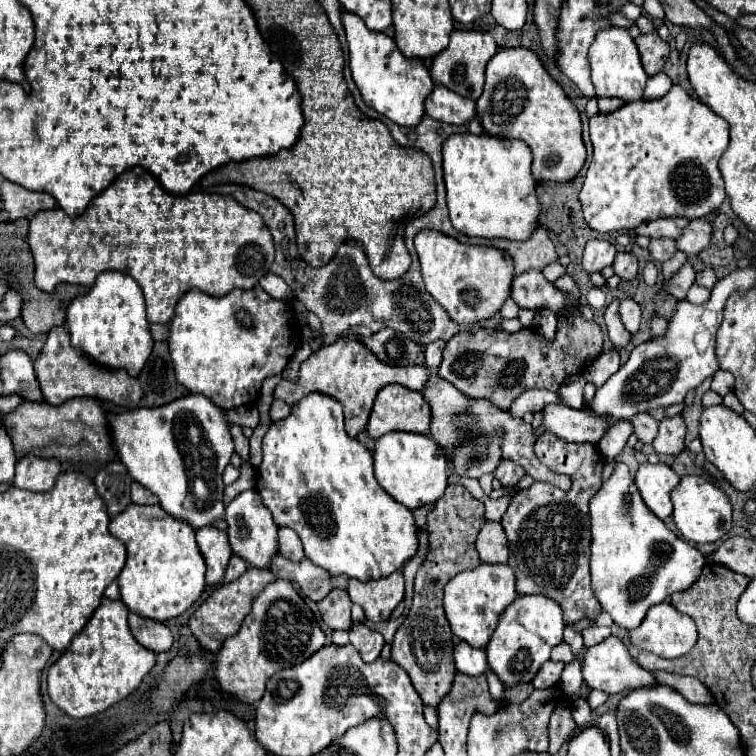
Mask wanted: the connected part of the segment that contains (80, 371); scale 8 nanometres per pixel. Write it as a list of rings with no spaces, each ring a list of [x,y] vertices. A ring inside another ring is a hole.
[[[55,327],[49,331],[47,335],[47,341],[39,353],[39,357],[35,359],[35,375],[39,379],[39,385],[41,385],[41,391],[43,391],[43,397],[49,405],[61,405],[65,403],[67,399],[71,397],[99,397],[99,399],[105,399],[105,401],[111,401],[119,407],[125,407],[125,409],[135,409],[143,397],[143,389],[139,385],[139,381],[135,377],[129,377],[127,371],[123,369],[103,369],[103,367],[97,367],[95,363],[91,363],[79,349],[75,349],[71,343],[69,343],[69,331],[65,327]]]

